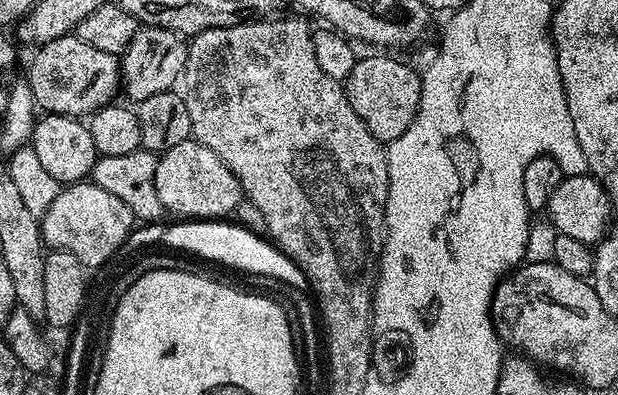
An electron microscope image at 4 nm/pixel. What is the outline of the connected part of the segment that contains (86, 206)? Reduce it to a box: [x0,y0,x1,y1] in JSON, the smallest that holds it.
[41,182,133,269]

